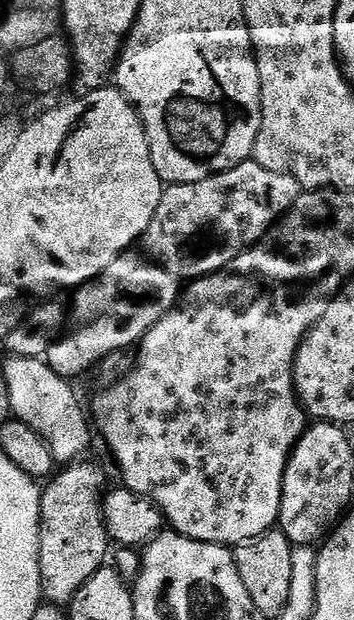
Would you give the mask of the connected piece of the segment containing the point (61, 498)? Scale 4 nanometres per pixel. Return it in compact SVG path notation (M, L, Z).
M74 461L62 466L44 484L41 493L39 569L43 599L47 603L72 603L75 593L91 581L100 567L106 566L110 554L111 540L105 528L103 506L103 496L107 491L105 471L97 463L85 462Z

